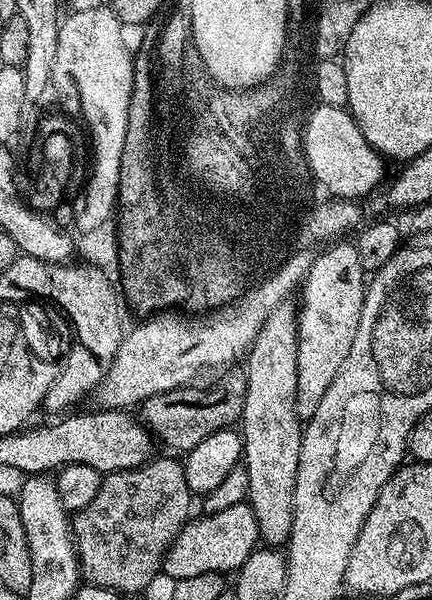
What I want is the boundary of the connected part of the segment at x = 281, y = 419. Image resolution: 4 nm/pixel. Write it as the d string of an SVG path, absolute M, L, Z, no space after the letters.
M289 299L272 311L248 351L249 369L244 370L245 402L239 432L249 488L247 503L257 520L258 538L269 547L281 547L288 542L293 522L295 475L299 471L303 432L303 421L295 407L299 383L297 311L298 306Z

